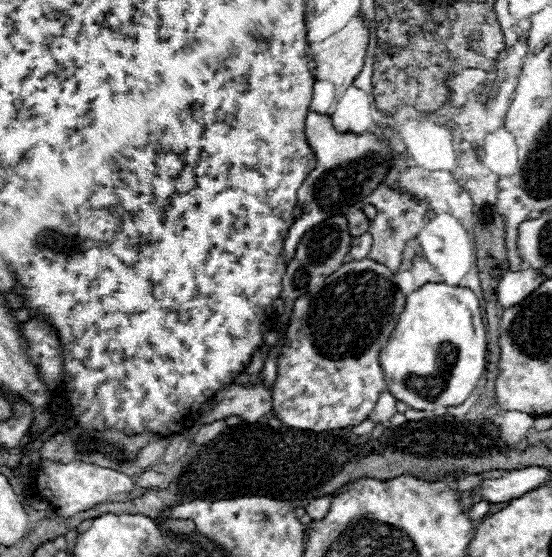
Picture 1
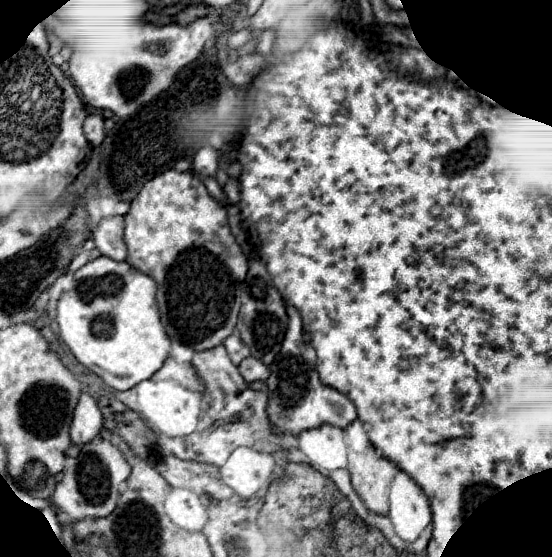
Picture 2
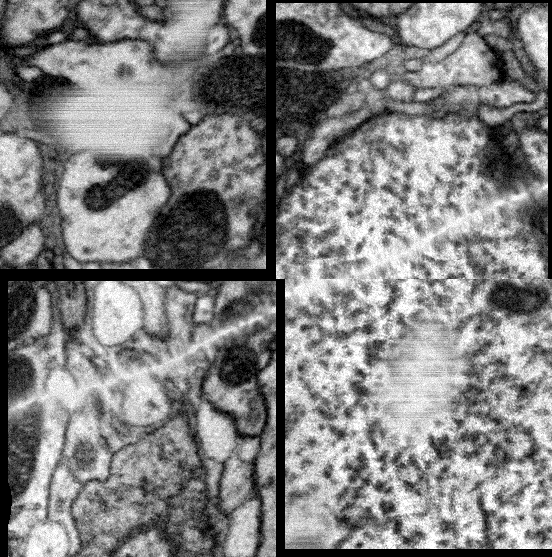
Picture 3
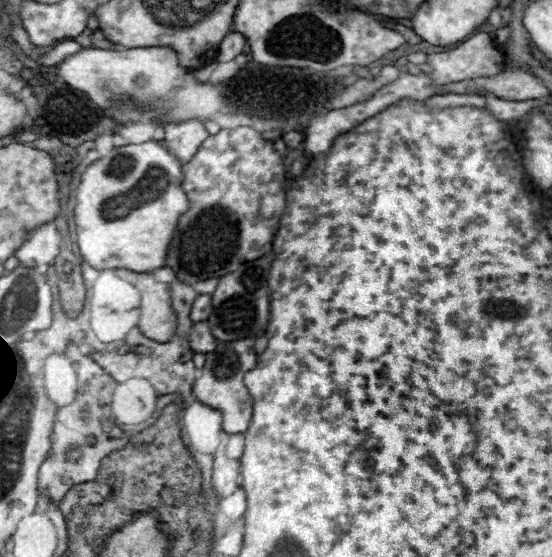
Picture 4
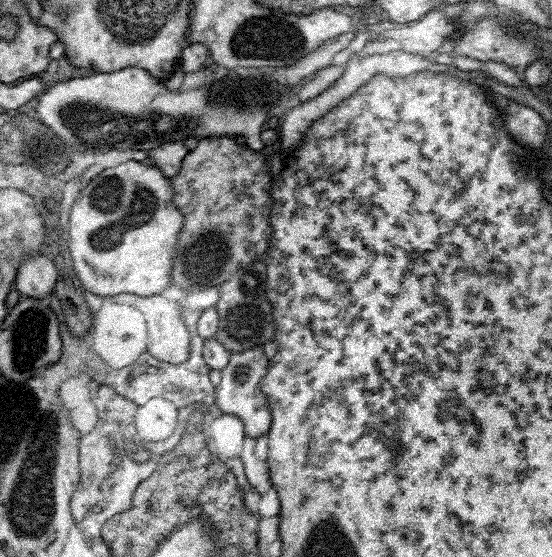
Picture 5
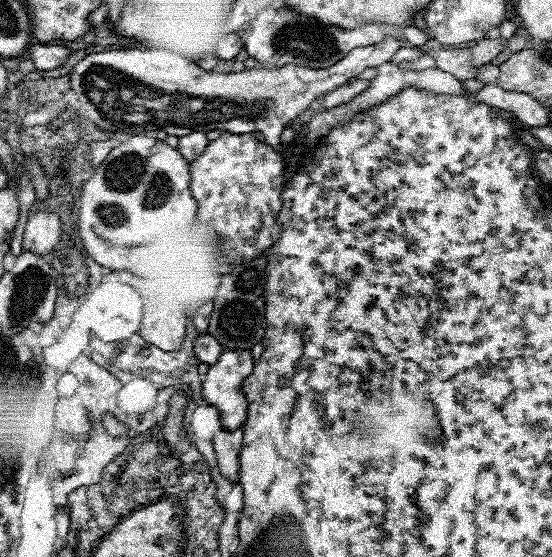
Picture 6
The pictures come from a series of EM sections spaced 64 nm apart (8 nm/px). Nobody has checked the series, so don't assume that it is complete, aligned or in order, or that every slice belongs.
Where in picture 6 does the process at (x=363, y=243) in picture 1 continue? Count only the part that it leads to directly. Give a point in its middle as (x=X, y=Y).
(x=201, y=316)

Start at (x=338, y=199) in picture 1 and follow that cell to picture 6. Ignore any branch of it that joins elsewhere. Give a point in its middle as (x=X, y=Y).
(x=223, y=386)

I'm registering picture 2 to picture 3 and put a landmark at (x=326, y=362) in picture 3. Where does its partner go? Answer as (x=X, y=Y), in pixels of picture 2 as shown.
(x=365, y=327)

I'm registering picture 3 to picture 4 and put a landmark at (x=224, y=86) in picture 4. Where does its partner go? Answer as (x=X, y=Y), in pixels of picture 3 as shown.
(x=208, y=78)

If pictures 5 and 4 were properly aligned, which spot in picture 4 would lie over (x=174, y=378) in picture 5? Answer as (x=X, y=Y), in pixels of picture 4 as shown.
(x=160, y=361)

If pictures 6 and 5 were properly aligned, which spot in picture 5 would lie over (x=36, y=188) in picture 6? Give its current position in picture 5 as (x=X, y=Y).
(x=25, y=227)

